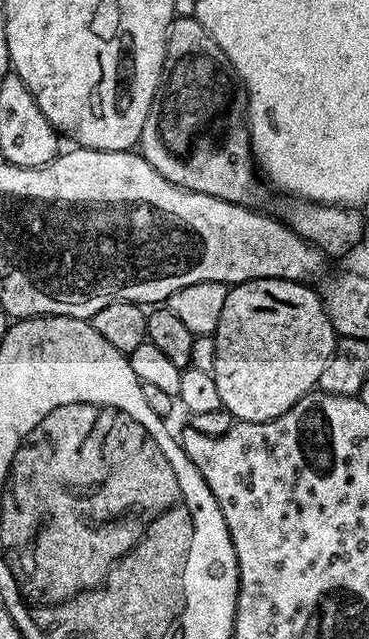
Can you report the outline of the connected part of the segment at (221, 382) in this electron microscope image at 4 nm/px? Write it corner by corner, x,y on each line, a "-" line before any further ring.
257,278
251,282
239,282
231,285
225,291
222,300
222,311
220,312
220,324
214,329
212,335
216,344
216,364
212,373
222,406
235,420
239,422
267,422
272,420
276,416
288,412
288,408
292,408
292,404
299,402
302,397
317,387
320,374
324,372
325,365
328,364
329,358
334,354
336,335
334,325
328,320
326,310
322,306
319,291
310,289
314,288
301,282
290,282
287,278

